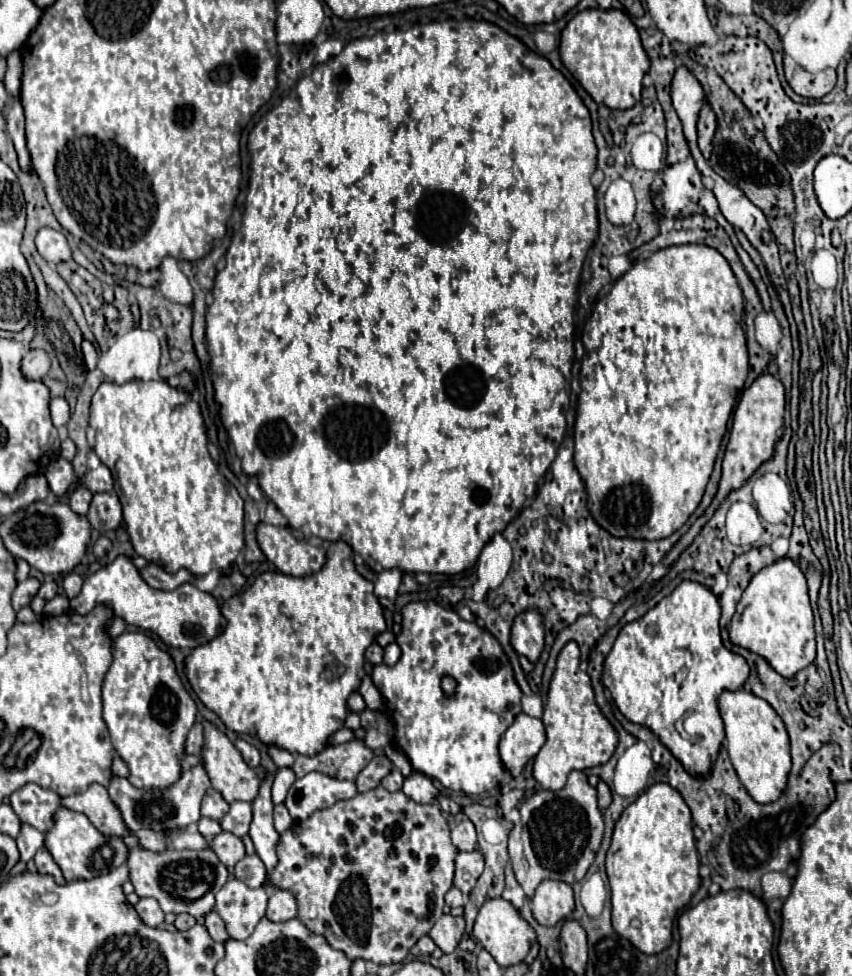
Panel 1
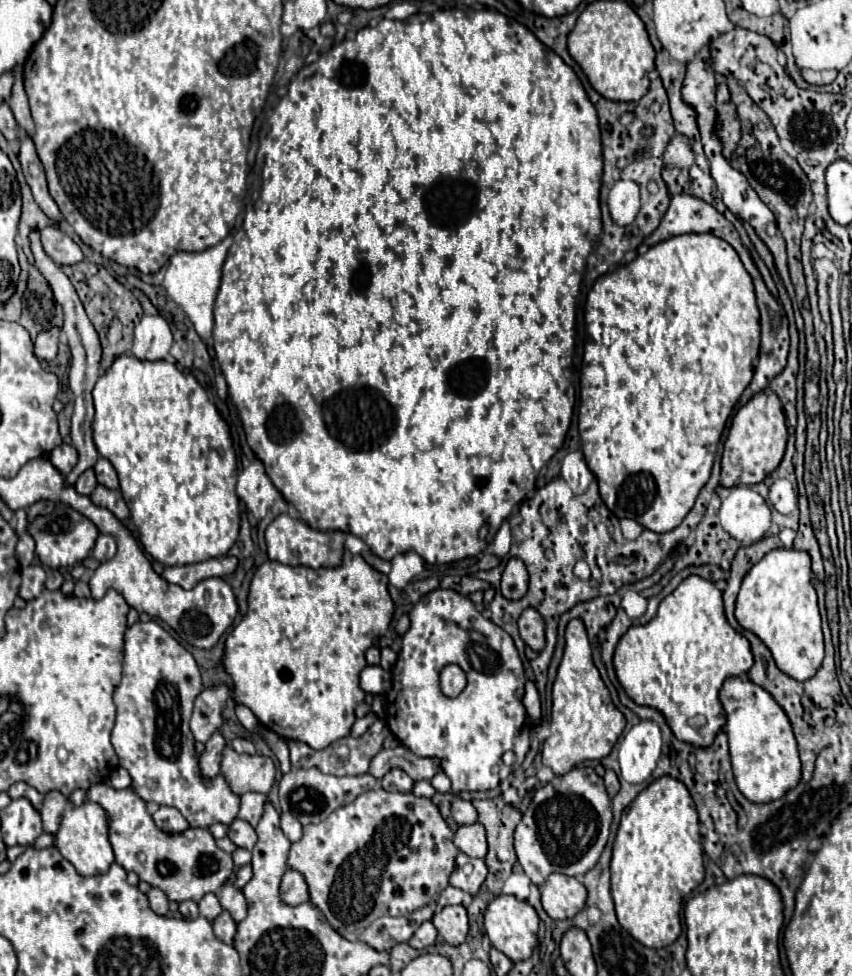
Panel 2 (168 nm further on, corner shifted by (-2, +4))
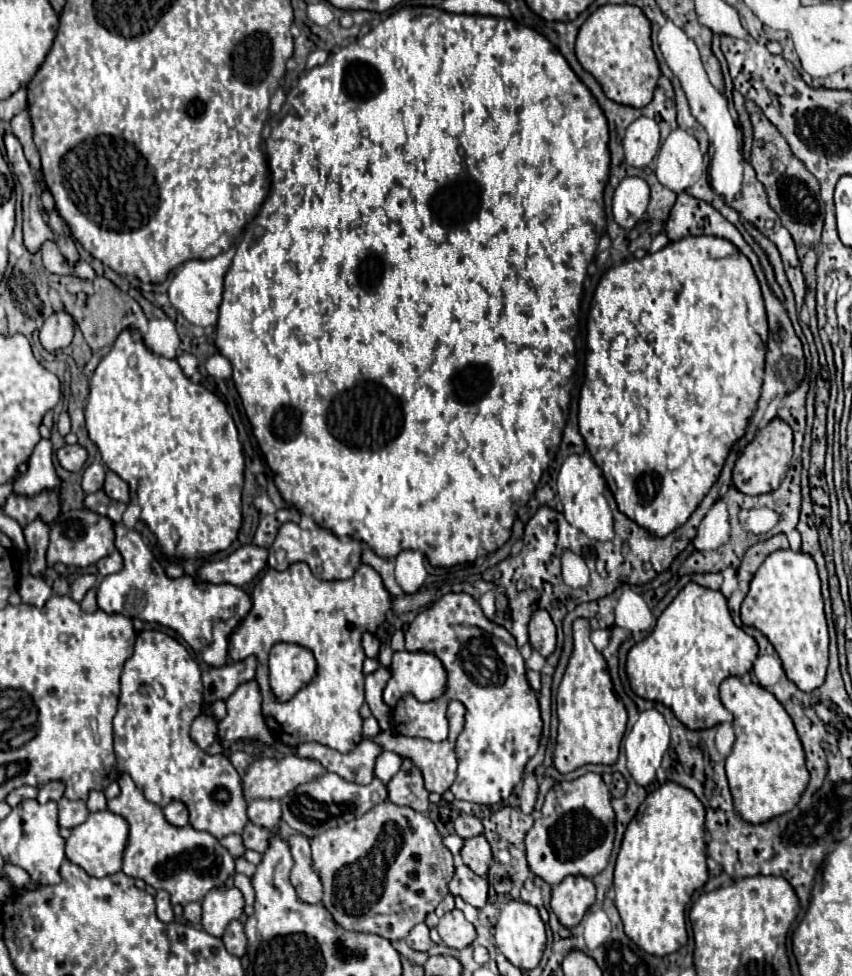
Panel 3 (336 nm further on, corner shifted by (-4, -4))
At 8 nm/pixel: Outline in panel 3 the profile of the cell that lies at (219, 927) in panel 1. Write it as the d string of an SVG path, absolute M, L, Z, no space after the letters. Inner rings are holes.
M231 921L223 933L223 943L225 943L225 949L231 953L231 955L237 955L237 957L243 957L245 953L245 947L247 947L247 937L245 937L245 931L243 931L243 925L241 921Z

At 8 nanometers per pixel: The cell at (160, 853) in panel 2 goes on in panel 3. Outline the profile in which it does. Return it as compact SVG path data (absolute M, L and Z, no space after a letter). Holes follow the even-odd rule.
M121 775L119 777L119 787L121 793L115 799L107 801L107 809L111 813L121 815L127 825L129 825L129 837L127 837L127 845L123 851L123 873L133 877L133 879L143 879L147 885L155 887L155 889L163 889L171 895L171 903L173 905L187 905L193 901L203 901L203 897L213 889L219 887L221 883L225 883L233 873L235 873L235 859L233 855L219 845L217 839L213 839L213 835L205 835L203 831L193 831L193 827L173 827L165 821L163 817L163 809L157 807L155 803L149 803L141 791L135 787L133 779L129 779L129 775Z

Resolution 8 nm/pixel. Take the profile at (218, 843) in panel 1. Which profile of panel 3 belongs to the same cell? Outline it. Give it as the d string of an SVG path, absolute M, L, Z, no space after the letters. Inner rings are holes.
M247 823L241 837L243 837L245 849L253 849L257 853L263 853L269 845L269 837L275 833L277 833L277 829L263 829L263 827L257 827L253 823Z

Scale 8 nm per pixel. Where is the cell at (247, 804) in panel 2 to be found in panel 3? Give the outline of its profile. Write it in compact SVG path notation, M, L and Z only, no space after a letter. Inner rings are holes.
M253 799L247 807L247 817L257 827L273 829L281 819L281 805L275 799Z

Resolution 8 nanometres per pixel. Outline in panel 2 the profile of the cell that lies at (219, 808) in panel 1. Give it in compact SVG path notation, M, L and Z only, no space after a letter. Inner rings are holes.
M155 621L135 623L125 633L125 661L123 677L115 689L117 719L111 733L111 743L119 757L119 763L129 771L133 779L135 793L157 805L171 805L183 813L191 827L209 827L213 823L229 825L239 811L239 795L229 789L229 783L219 773L215 779L198 778L198 753L195 739L189 729L189 717L193 711L193 701L201 693L201 673L193 655L181 647L161 625Z

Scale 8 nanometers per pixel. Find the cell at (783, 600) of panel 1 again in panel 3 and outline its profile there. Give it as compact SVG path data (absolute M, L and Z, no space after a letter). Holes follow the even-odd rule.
M781 549L771 553L751 579L751 587L741 605L741 621L747 627L759 629L775 647L785 675L801 691L809 693L825 681L829 633L823 613L821 583L817 565L805 553Z

